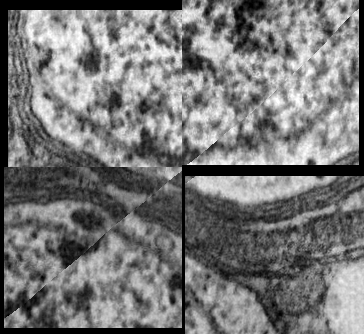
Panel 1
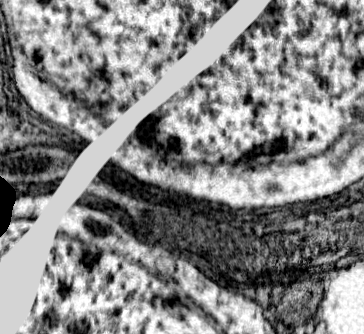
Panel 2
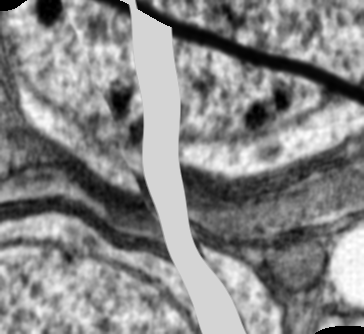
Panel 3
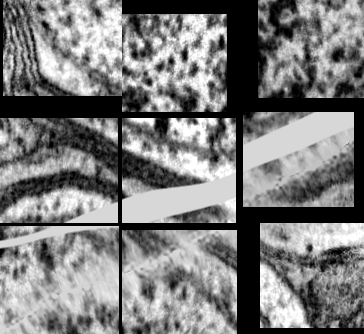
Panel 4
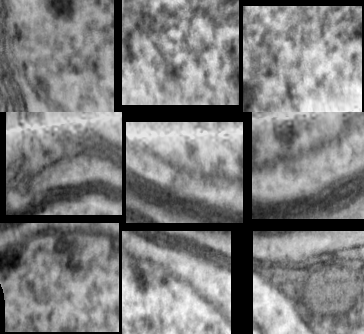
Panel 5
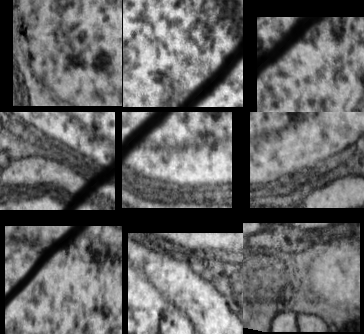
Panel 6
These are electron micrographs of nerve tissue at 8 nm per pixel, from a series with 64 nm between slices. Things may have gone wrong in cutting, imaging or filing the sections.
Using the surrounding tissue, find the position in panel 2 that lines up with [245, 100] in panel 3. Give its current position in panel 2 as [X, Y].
[244, 139]

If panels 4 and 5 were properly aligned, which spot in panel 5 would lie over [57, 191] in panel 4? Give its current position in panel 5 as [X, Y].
[84, 196]

